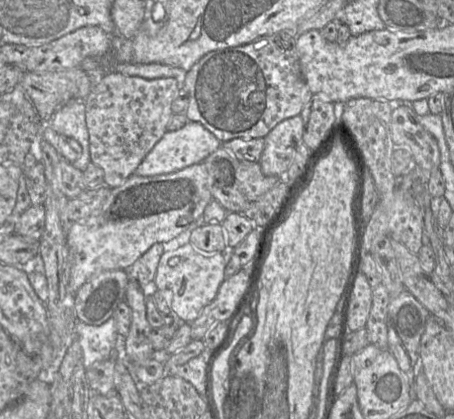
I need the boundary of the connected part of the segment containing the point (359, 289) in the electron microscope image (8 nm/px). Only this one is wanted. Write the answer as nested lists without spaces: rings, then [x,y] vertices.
[[[359,271],[356,276],[349,305],[348,330],[356,331],[366,328],[366,323],[372,307],[372,287],[366,276]]]

